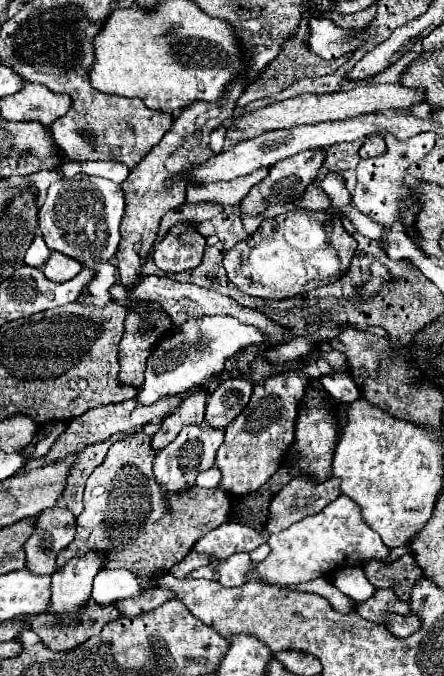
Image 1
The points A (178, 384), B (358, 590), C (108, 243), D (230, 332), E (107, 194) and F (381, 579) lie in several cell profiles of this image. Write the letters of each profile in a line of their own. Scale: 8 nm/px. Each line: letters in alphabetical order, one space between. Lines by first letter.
A D
B
C E
F

